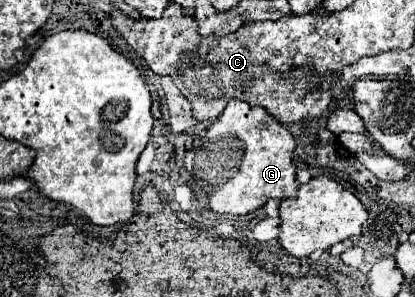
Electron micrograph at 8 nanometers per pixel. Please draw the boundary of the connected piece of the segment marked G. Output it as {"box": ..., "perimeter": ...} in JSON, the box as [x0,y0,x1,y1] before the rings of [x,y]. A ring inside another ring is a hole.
{"box":[188,98,298,214],"perimeter":[[[232,98],[222,116],[208,128],[206,140],[200,146],[204,150],[194,154],[190,150],[188,158],[194,162],[194,180],[206,188],[208,206],[216,214],[248,214],[264,206],[270,198],[294,198],[298,192],[296,168],[292,164],[296,142],[292,134],[260,106]]]}

